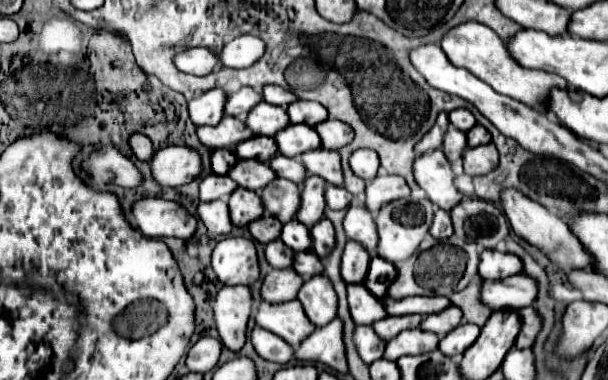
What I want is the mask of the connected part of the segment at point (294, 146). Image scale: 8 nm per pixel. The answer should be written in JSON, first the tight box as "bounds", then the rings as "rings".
{"bounds":[273,124,321,158],"rings":[[[289,124],[283,130],[279,130],[273,138],[277,142],[277,150],[289,158],[321,146],[319,134],[305,124]]]}

